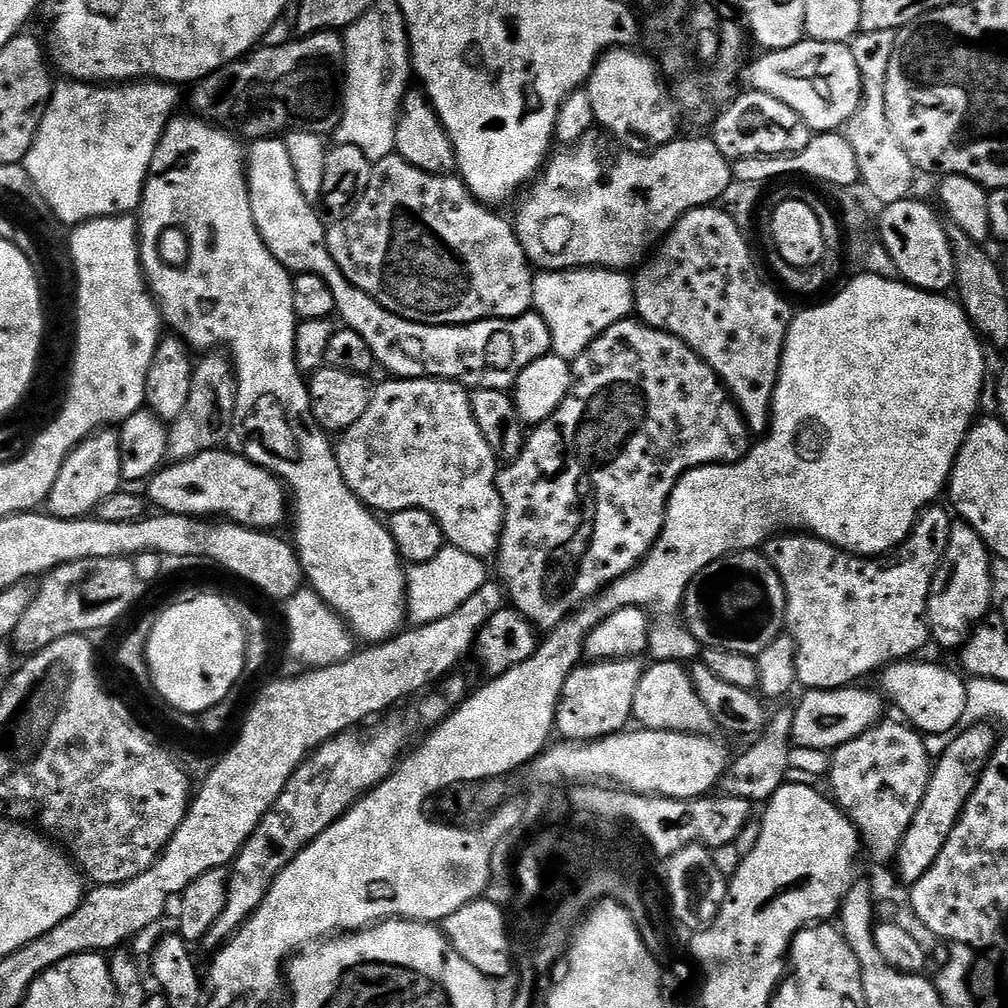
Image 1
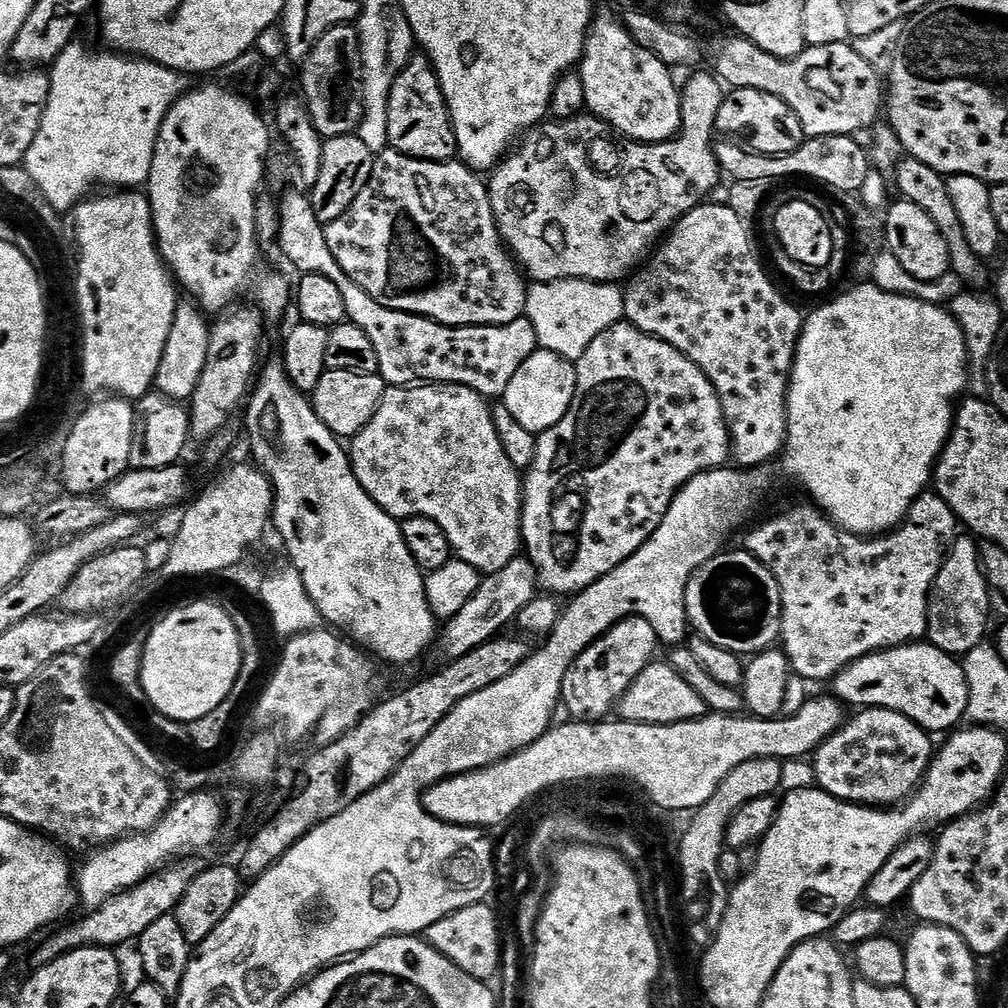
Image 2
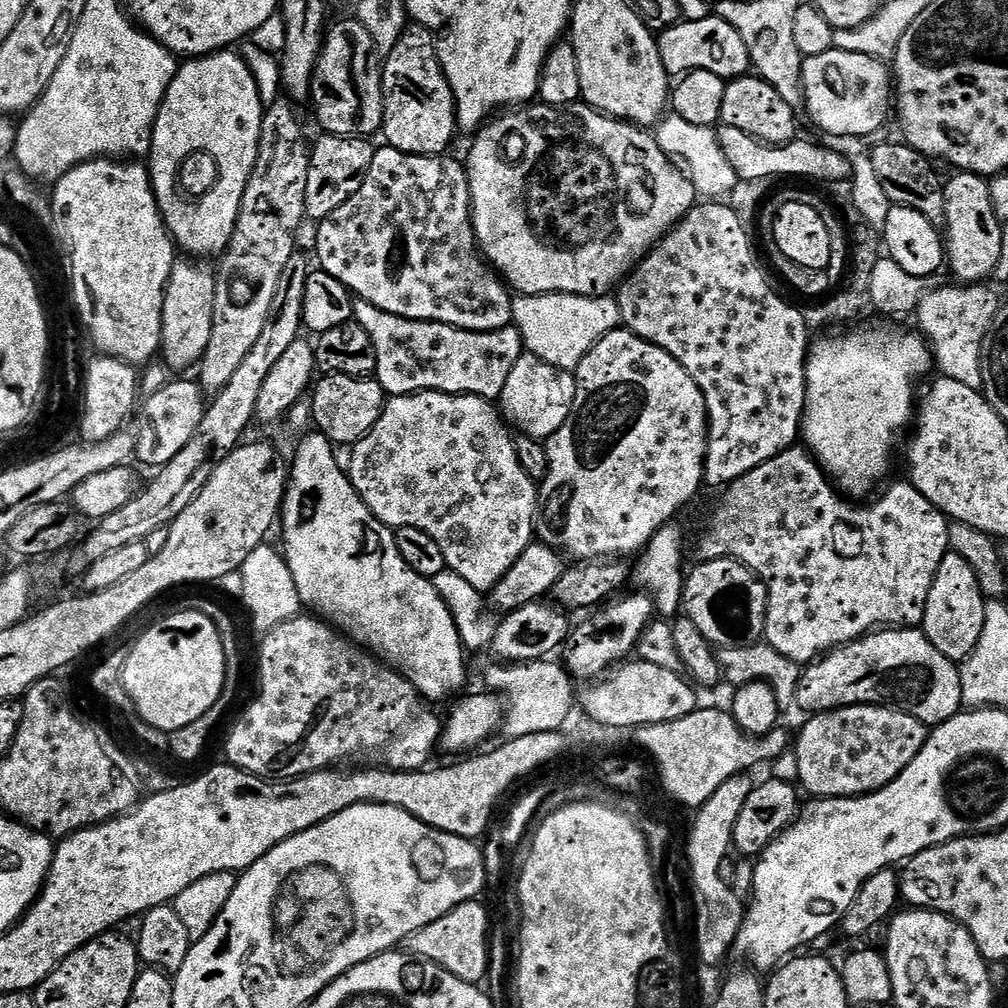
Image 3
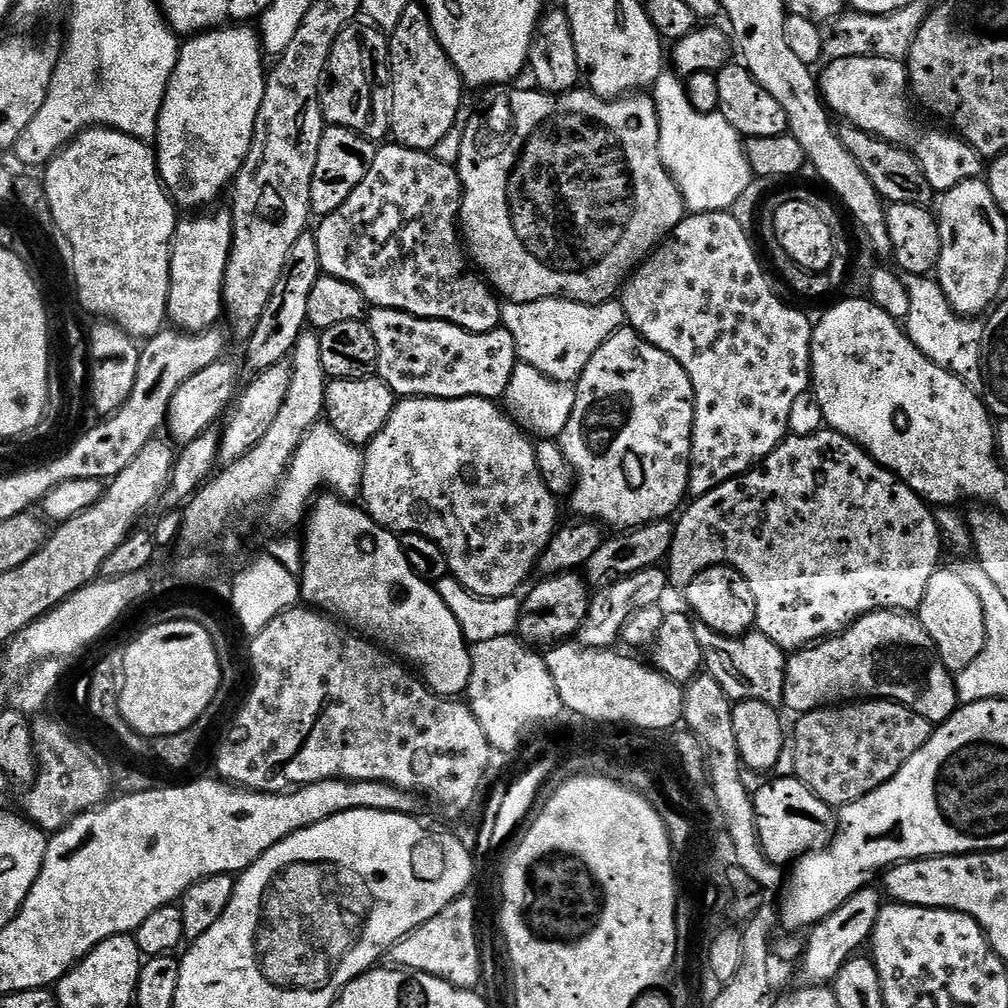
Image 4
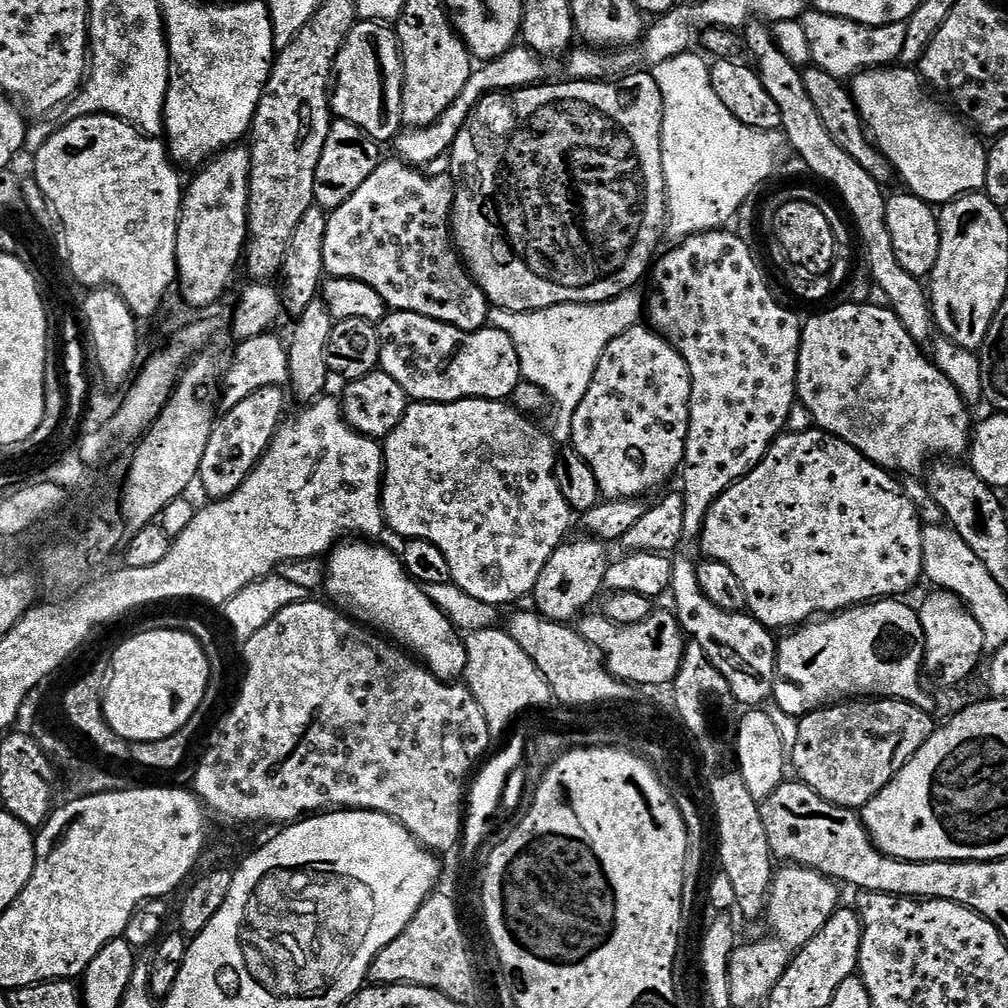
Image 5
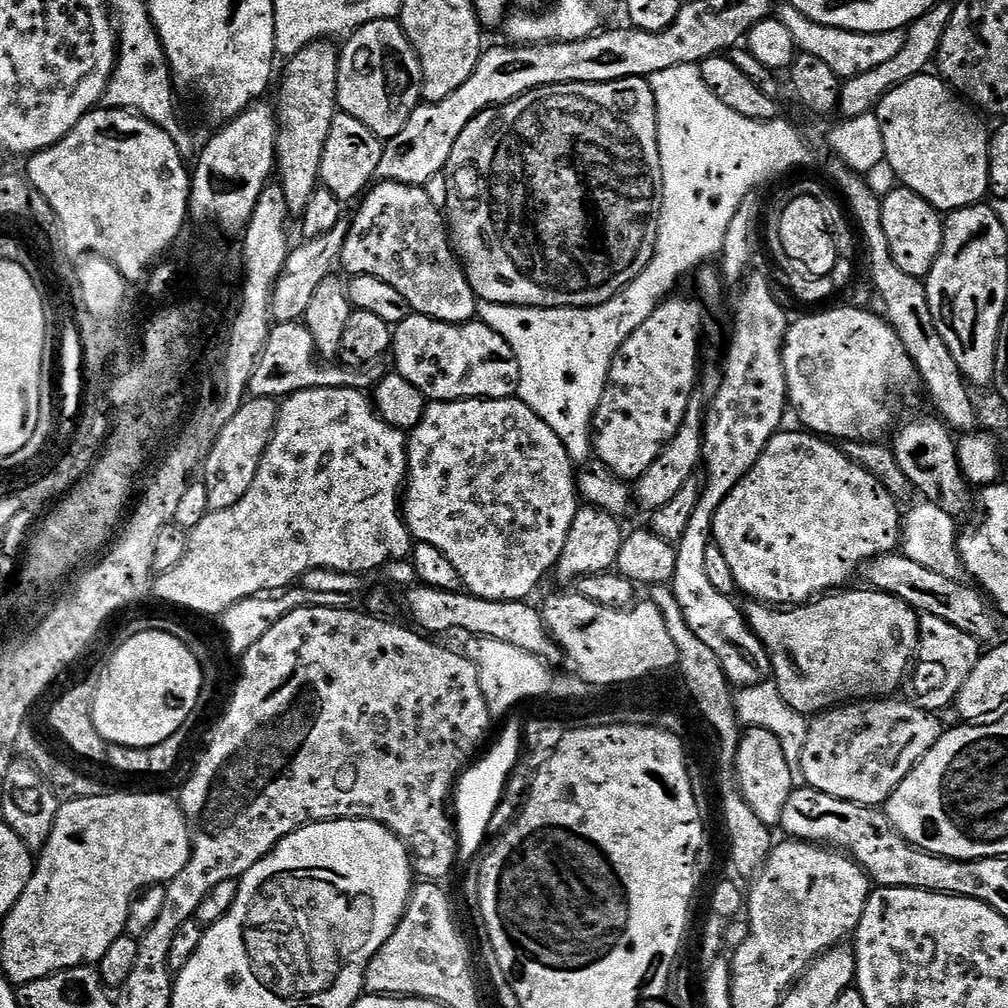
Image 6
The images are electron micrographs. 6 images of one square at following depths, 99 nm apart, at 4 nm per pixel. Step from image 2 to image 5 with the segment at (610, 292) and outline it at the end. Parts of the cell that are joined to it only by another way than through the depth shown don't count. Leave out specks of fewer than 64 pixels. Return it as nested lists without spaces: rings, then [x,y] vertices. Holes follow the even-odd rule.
[[[633,290],[597,304],[559,304],[533,312],[491,309],[491,327],[506,333],[514,342],[514,350],[518,350],[521,377],[540,387],[549,401],[561,408],[560,417],[550,432],[557,445],[564,446],[571,441],[572,415],[578,410],[578,402],[586,398],[586,390],[590,390],[594,370],[606,346],[610,346],[618,334],[626,334],[626,330],[641,323],[646,300],[638,293]]]

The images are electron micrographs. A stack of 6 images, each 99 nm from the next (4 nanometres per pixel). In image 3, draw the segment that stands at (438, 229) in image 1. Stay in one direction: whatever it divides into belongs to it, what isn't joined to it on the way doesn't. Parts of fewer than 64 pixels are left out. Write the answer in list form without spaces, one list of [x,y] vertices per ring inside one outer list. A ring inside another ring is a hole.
[[[387,146],[377,147],[372,154],[370,170],[362,182],[362,186],[334,214],[319,221],[316,232],[316,256],[320,259],[319,271],[338,278],[348,287],[353,297],[370,302],[378,310],[386,314],[401,316],[407,320],[432,320],[435,324],[449,324],[455,328],[465,328],[471,332],[493,332],[499,328],[506,328],[512,324],[513,293],[509,291],[503,280],[494,271],[491,264],[484,259],[474,234],[472,225],[472,199],[470,198],[470,186],[468,174],[463,163],[456,160],[448,160],[444,156],[411,156],[397,148]]]

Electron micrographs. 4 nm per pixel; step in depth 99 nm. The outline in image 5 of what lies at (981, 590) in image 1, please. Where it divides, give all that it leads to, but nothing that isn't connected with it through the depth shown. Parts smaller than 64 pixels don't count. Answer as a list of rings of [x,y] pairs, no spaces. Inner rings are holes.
[[[943,590],[928,596],[924,605],[919,605],[918,615],[924,631],[924,672],[932,675],[936,684],[952,688],[960,684],[976,668],[980,655],[986,652],[982,638],[982,626],[968,612],[957,596]]]

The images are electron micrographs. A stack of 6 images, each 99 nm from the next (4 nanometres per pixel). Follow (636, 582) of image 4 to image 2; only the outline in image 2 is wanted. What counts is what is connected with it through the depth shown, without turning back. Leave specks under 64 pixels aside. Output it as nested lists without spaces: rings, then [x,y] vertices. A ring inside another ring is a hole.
[[[627,616],[606,634],[602,634],[566,670],[560,699],[562,708],[576,722],[600,722],[613,715],[628,687],[657,659],[658,641],[654,626],[641,616]]]

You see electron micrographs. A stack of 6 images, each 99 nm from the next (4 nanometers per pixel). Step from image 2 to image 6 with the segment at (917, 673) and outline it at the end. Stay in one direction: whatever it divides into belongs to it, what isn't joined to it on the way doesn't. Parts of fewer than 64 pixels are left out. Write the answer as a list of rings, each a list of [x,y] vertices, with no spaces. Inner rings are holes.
[[[836,590],[799,606],[769,606],[752,602],[746,608],[748,627],[764,643],[764,649],[772,660],[774,683],[794,710],[815,714],[858,700],[888,698],[903,682],[904,675],[907,672],[909,675],[920,643],[918,614],[906,602],[885,592],[848,591]]]

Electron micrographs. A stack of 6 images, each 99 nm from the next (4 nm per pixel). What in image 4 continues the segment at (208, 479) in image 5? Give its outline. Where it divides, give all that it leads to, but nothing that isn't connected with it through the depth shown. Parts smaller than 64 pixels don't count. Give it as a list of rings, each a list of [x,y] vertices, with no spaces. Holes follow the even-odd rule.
[[[281,362],[255,373],[251,377],[253,380],[245,388],[243,385],[242,391],[237,395],[222,424],[219,459],[221,465],[227,466],[238,462],[238,458],[250,454],[250,450],[254,450],[254,446],[262,442],[274,418],[278,418],[278,410],[282,410],[282,402],[286,402],[286,390],[290,386],[291,373],[291,367]]]

